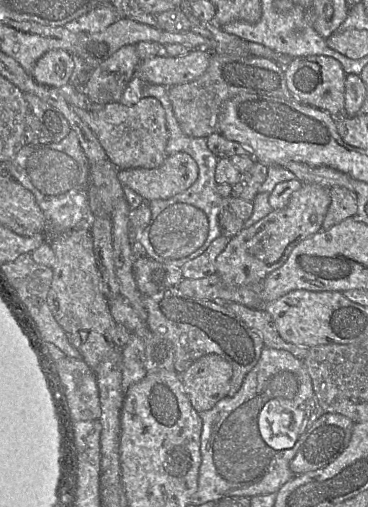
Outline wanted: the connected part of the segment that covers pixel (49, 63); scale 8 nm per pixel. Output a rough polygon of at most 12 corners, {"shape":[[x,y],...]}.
{"shape":[[55,49],[38,59],[31,75],[41,85],[65,88],[72,55]]}

